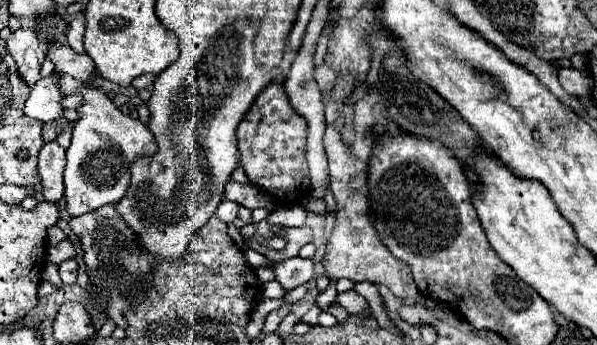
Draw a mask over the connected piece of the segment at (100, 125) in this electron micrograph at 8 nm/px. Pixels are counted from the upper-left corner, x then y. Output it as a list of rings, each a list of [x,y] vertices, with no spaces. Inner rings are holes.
[[[90,84],[80,90],[80,94],[84,96],[84,104],[78,108],[80,120],[72,130],[72,144],[66,152],[68,164],[64,170],[66,210],[72,216],[82,216],[104,204],[124,198],[130,186],[132,162],[136,162],[136,158],[148,158],[156,154],[156,142],[146,124],[124,114],[102,90]]]

